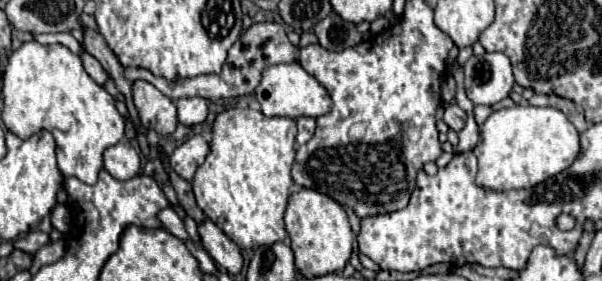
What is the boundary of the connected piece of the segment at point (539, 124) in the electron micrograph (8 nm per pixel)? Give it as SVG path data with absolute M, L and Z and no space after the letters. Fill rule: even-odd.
M532 105L498 109L480 125L480 141L474 147L478 157L476 183L488 191L536 187L572 165L580 151L578 137L576 127L558 109Z

